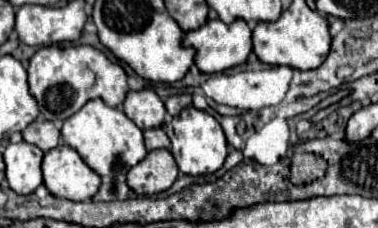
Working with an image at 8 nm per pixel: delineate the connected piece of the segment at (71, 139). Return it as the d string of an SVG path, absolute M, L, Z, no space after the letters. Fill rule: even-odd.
M98 98L86 102L74 116L64 120L62 138L100 176L126 174L146 156L142 130L120 108L110 108Z

